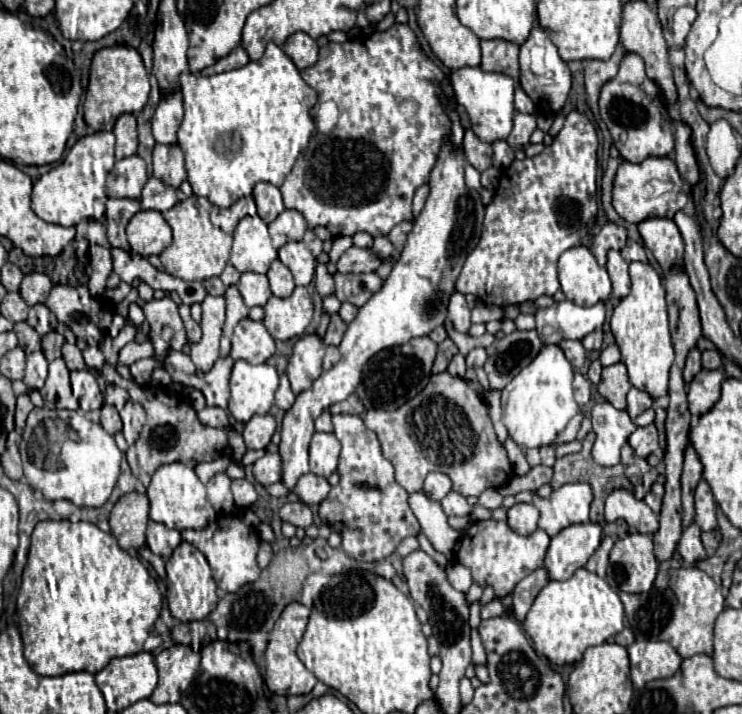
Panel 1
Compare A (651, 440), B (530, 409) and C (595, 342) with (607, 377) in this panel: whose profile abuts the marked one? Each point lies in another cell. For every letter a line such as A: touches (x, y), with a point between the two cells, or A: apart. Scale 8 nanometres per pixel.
A: apart
B: apart
C: apart

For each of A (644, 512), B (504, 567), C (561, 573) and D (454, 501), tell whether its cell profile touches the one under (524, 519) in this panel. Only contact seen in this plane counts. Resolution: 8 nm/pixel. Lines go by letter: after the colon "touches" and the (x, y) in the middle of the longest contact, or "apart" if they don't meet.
A: apart
B: touches (518, 533)
C: apart
D: apart

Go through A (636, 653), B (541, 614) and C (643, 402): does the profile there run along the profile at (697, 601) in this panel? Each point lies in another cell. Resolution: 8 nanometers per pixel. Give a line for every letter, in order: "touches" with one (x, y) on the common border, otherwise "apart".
A: touches (664, 641)
B: touches (623, 607)
C: apart

